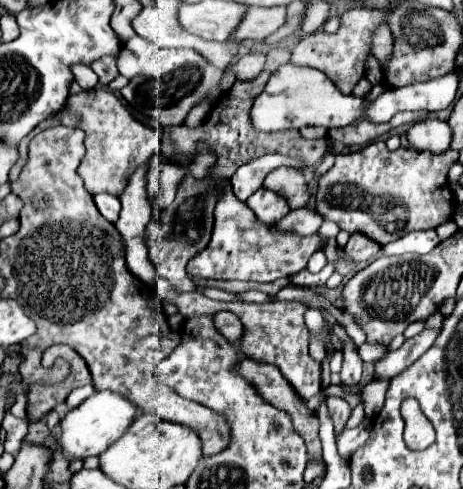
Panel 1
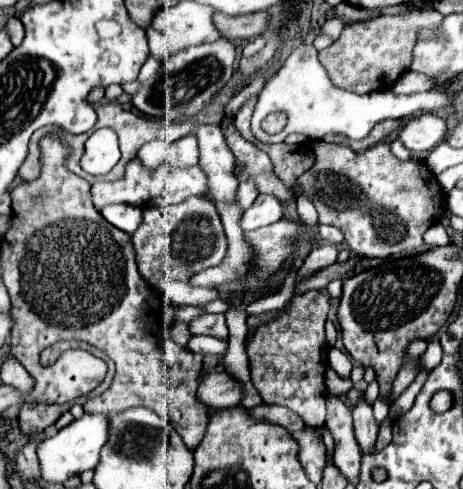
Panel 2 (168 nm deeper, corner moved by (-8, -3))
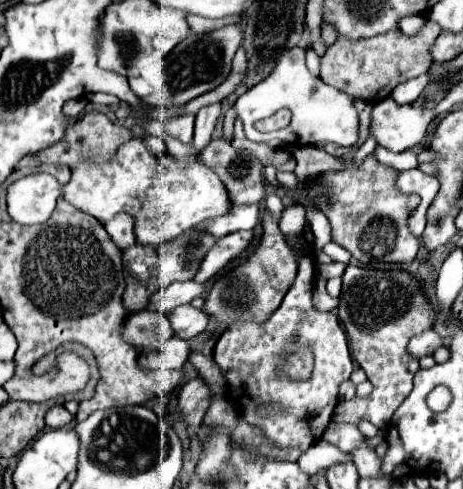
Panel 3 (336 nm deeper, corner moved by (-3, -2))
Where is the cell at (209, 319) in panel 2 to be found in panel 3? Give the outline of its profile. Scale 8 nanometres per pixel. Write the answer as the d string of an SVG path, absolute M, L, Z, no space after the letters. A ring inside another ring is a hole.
M193 305L175 307L167 319L179 339L193 339L209 325L209 317L203 311L197 311Z

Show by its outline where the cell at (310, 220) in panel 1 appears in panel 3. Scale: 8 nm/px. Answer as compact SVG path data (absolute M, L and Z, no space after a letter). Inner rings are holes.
M235 231L231 235L225 235L221 239L217 239L215 245L203 257L203 263L199 265L199 271L197 271L195 279L199 279L199 283L209 281L227 263L231 263L235 257L239 257L249 247L251 239L253 239L251 231Z

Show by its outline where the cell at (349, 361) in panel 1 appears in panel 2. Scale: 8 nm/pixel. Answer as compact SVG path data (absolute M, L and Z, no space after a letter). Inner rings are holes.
M362 396L358 400L358 404L354 406L354 434L356 434L356 440L362 448L362 452L372 452L374 448L374 442L376 442L376 436L378 436L378 422L374 420L374 414L372 414L372 404L368 404L368 400Z

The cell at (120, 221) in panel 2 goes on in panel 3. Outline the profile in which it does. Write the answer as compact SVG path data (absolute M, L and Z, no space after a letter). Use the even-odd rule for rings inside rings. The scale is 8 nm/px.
M117 215L115 219L107 221L107 223L105 223L105 229L107 229L107 233L111 235L113 243L115 243L121 251L125 251L129 245L135 243L133 223L131 223L131 219L127 219L127 215Z

